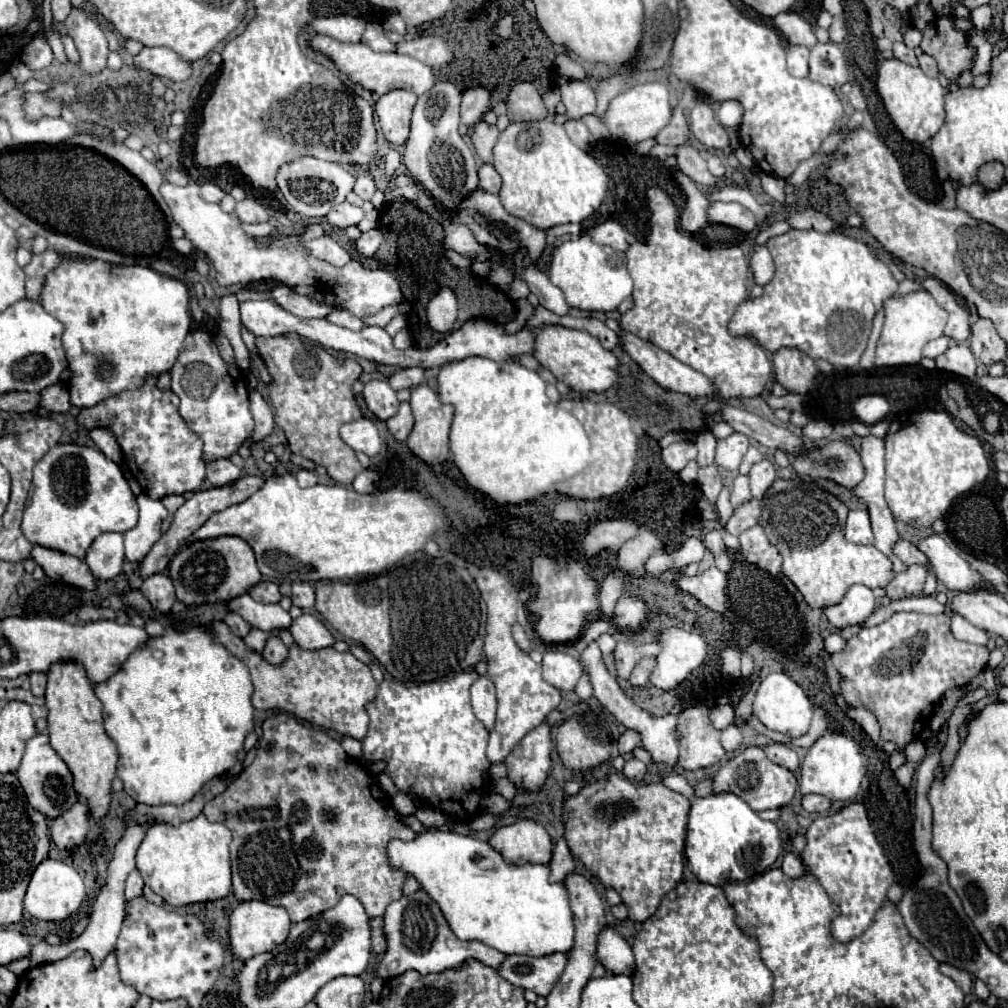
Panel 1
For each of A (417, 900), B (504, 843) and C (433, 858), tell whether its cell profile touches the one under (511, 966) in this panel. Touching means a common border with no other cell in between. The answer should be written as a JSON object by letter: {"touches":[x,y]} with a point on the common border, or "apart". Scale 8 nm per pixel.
{"A":{"touches":[503,963]},"B":"apart","C":{"touches":[539,955]}}

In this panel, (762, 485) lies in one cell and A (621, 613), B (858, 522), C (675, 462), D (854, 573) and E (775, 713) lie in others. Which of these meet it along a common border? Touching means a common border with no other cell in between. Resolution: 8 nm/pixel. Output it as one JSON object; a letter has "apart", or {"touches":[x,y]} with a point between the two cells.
{"A":"apart","B":"apart","C":"apart","D":{"touches":[769,487]},"E":"apart"}

